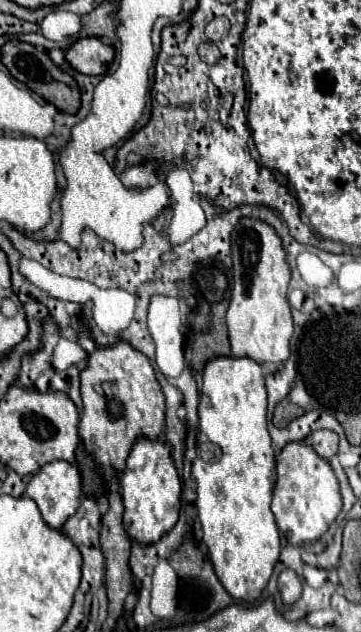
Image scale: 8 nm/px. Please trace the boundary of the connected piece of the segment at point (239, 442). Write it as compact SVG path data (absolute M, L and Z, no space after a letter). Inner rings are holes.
M214 357L202 373L202 397L198 407L198 457L192 475L198 483L196 509L204 531L204 543L220 583L234 599L254 601L264 591L280 557L280 531L270 511L274 451L266 429L266 385L262 365L252 357Z

